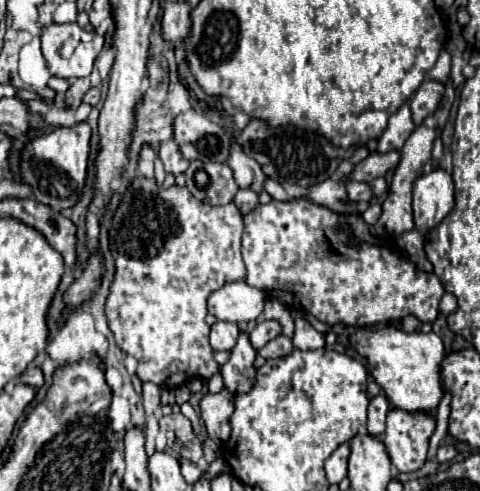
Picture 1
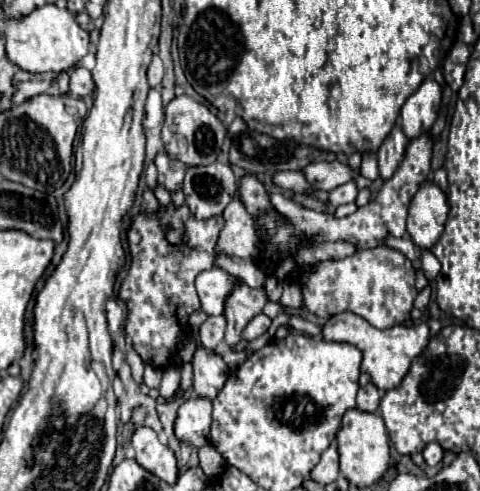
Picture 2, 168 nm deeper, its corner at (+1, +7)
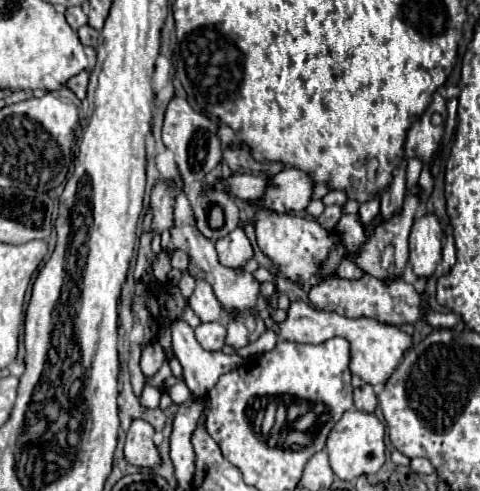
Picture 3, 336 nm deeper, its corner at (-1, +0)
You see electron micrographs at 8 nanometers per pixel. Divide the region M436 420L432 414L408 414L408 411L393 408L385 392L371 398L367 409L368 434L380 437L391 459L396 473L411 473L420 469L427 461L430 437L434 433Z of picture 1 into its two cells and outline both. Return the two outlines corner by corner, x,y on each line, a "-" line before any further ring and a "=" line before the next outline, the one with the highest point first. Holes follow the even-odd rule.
380,391
379,395
371,398
367,409
367,430
369,435
381,437
386,432
386,419
391,408
391,403
388,402
385,392
=
391,408
386,432
380,438
396,473
411,473
425,464
435,427
432,414
408,414
408,411

